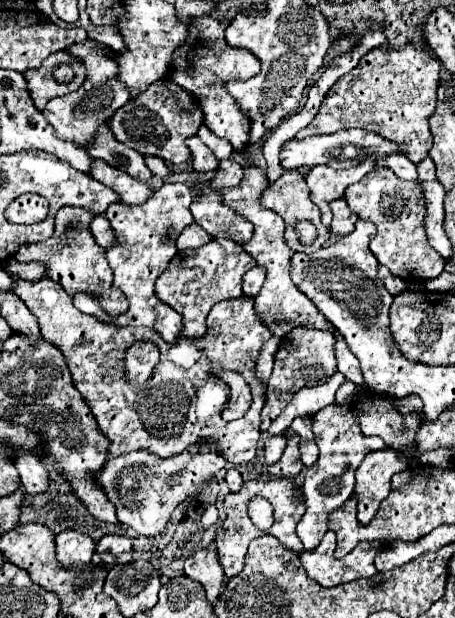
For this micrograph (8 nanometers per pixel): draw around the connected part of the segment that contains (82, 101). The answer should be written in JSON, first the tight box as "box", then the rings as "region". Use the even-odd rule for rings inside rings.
{"box":[44,40,130,148],"region":[[[86,40],[82,44],[74,44],[68,48],[70,54],[74,54],[76,58],[80,58],[86,64],[88,70],[88,78],[84,82],[84,86],[72,94],[60,96],[60,98],[52,98],[46,108],[44,108],[44,118],[54,126],[54,130],[58,132],[58,136],[62,140],[70,140],[80,148],[86,148],[86,144],[94,138],[98,124],[102,124],[106,118],[110,118],[120,106],[124,106],[130,98],[128,88],[116,78],[118,72],[118,64],[114,62],[114,58],[104,56],[104,52],[108,52],[108,46],[98,44],[94,40]]]}

